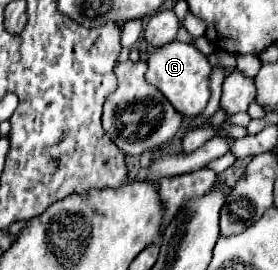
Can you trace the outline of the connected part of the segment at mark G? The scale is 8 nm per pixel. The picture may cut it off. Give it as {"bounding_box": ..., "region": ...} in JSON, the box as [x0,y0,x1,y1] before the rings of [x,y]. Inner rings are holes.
{"bounding_box":[147,40,213,118],"region":[[[173,40],[157,48],[149,56],[147,80],[163,92],[163,96],[175,106],[177,112],[181,112],[187,118],[195,118],[201,114],[201,110],[207,106],[211,98],[211,88],[209,88],[211,72],[213,72],[213,66],[209,64],[207,56],[199,48],[195,48],[189,42]]]}

